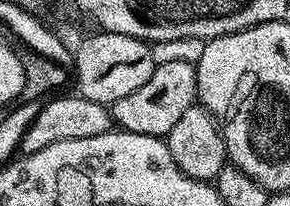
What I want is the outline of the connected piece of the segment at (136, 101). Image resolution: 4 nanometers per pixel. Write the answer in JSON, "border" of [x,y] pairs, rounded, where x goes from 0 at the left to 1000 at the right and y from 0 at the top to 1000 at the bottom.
{"border":[[[579,291],[579,311],[534,316],[524,369],[510,369],[510,393],[483,408],[469,447],[452,447],[441,466],[424,466],[417,485],[400,485],[386,505],[386,592],[410,631],[469,641],[497,660],[569,675],[576,650],[593,641],[593,621],[648,544],[648,524],[672,510],[683,466],[683,350],[672,306],[634,291]]]}

